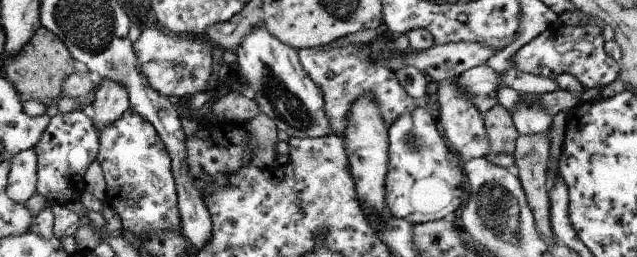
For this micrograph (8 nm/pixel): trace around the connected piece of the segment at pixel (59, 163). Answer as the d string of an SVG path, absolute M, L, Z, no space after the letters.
M88 112L57 113L44 136L35 145L37 154L36 192L52 204L66 205L80 198L83 178L100 152L100 135Z

